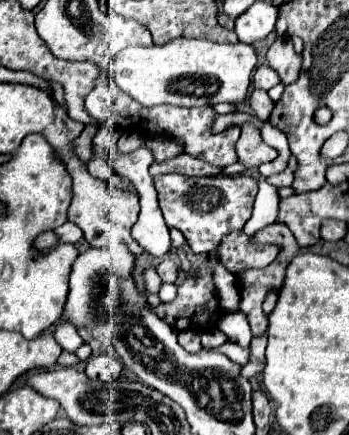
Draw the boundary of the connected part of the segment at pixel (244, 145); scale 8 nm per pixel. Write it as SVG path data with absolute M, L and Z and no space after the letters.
M242 124L242 136L238 140L238 162L244 168L258 168L260 164L274 160L276 156L278 152L262 140L260 130L254 124Z

